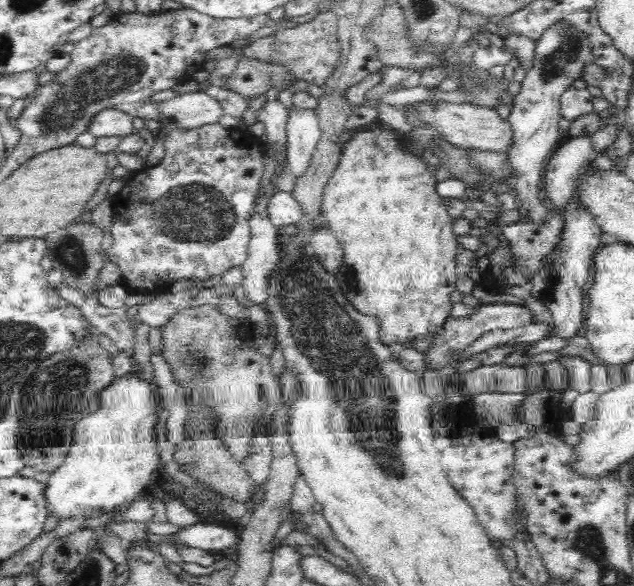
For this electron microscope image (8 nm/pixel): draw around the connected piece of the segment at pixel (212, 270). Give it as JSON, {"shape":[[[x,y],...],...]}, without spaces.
{"shape":[[[221,124],[203,125],[195,129],[181,130],[174,129],[167,132],[164,137],[165,155],[161,162],[154,167],[146,167],[142,171],[129,175],[124,180],[124,186],[117,195],[111,198],[112,209],[114,210],[113,225],[110,227],[113,243],[107,254],[109,262],[119,265],[121,276],[119,283],[123,284],[129,293],[137,293],[144,297],[156,297],[171,289],[177,288],[177,281],[181,279],[209,279],[215,275],[221,275],[232,267],[241,267],[247,260],[248,243],[250,240],[249,218],[254,208],[261,176],[263,175],[266,147],[263,142],[255,141],[251,135],[241,135],[241,131],[230,129]]]}

